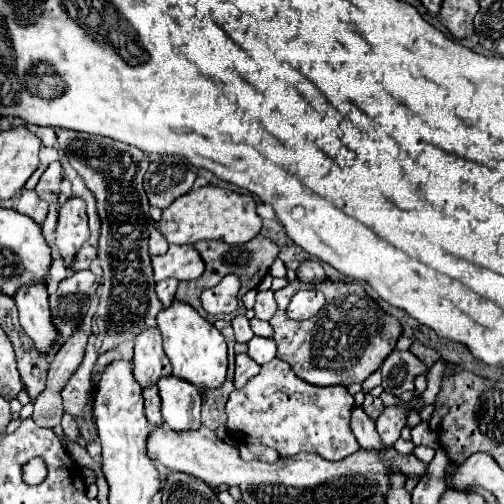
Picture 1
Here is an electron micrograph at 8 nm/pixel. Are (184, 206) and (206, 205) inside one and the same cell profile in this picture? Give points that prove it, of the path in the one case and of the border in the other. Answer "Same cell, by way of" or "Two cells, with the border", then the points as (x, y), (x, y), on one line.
Same cell, by way of (193, 209)

